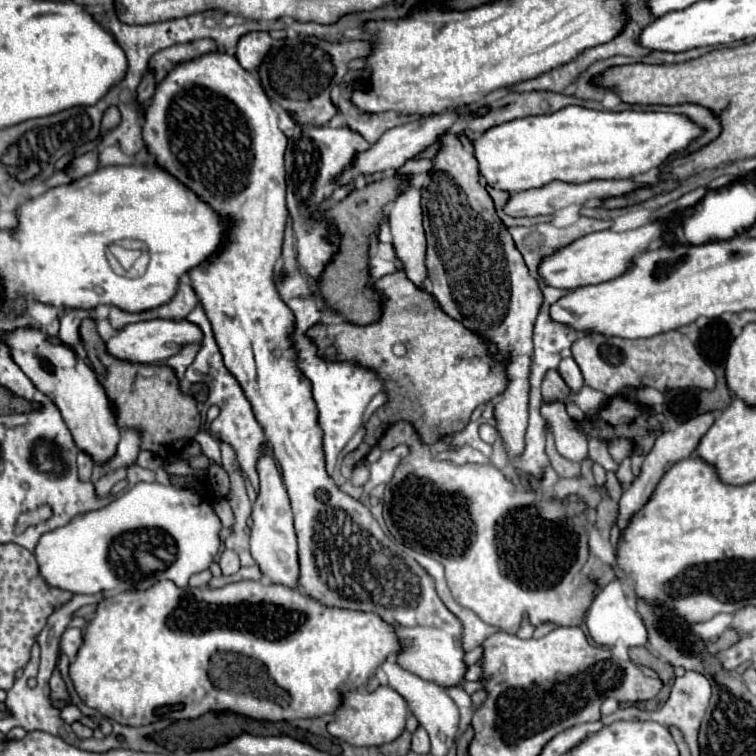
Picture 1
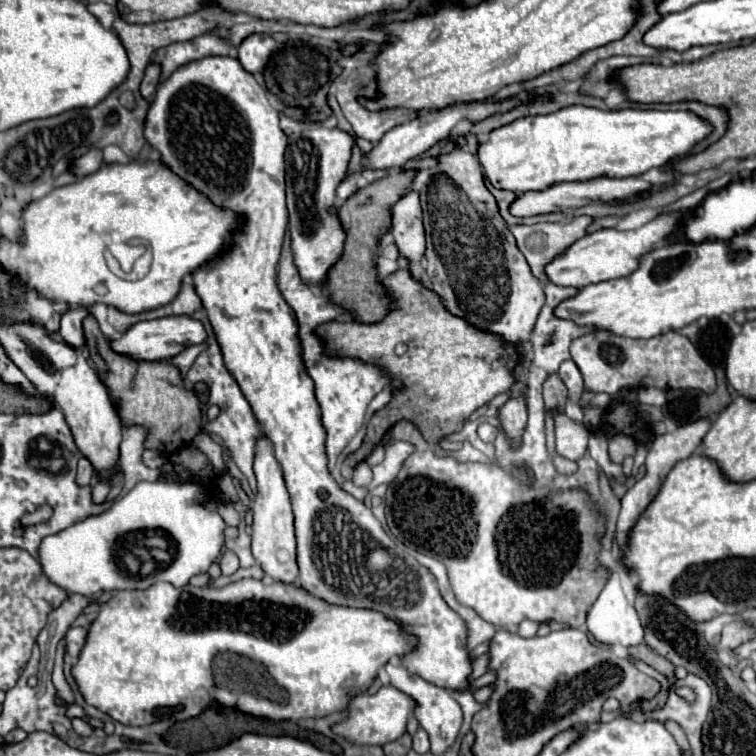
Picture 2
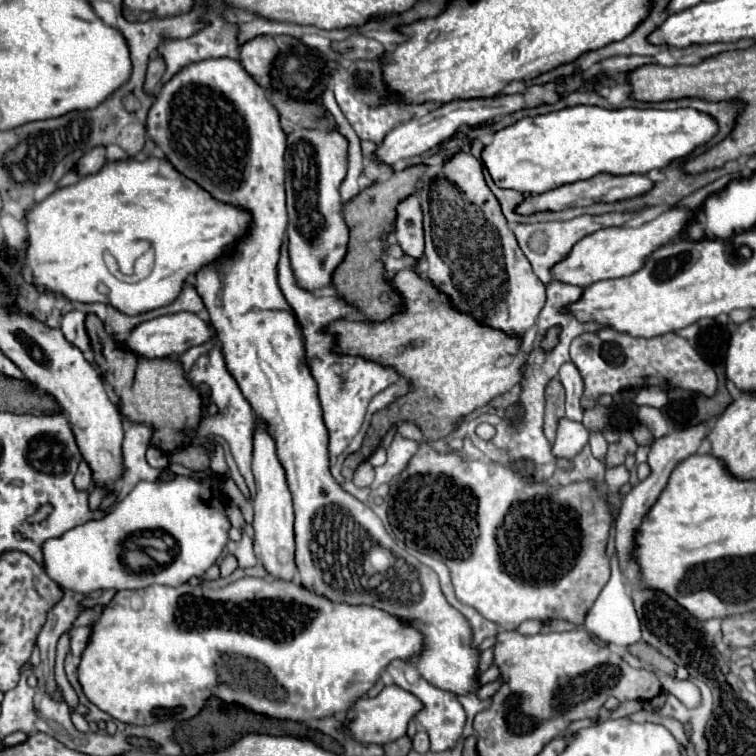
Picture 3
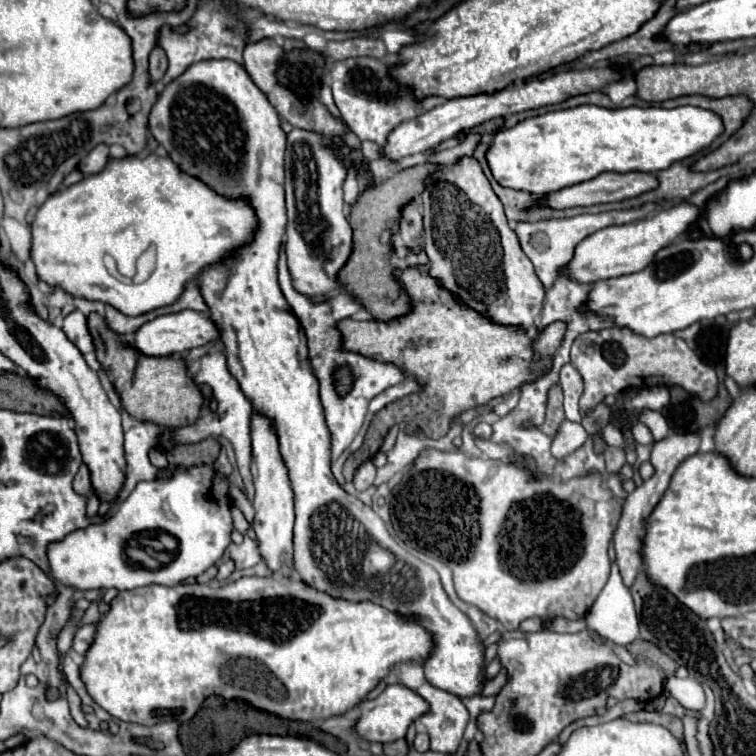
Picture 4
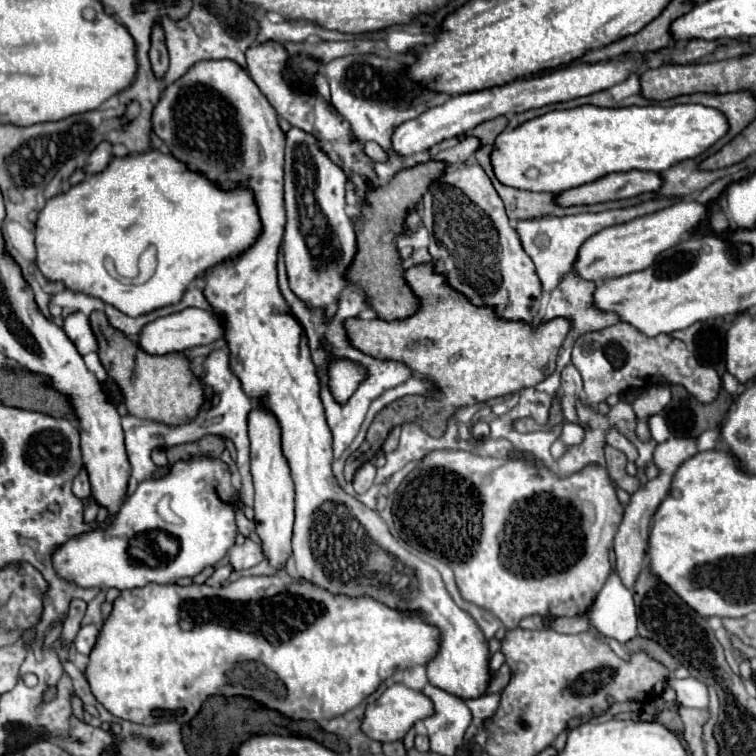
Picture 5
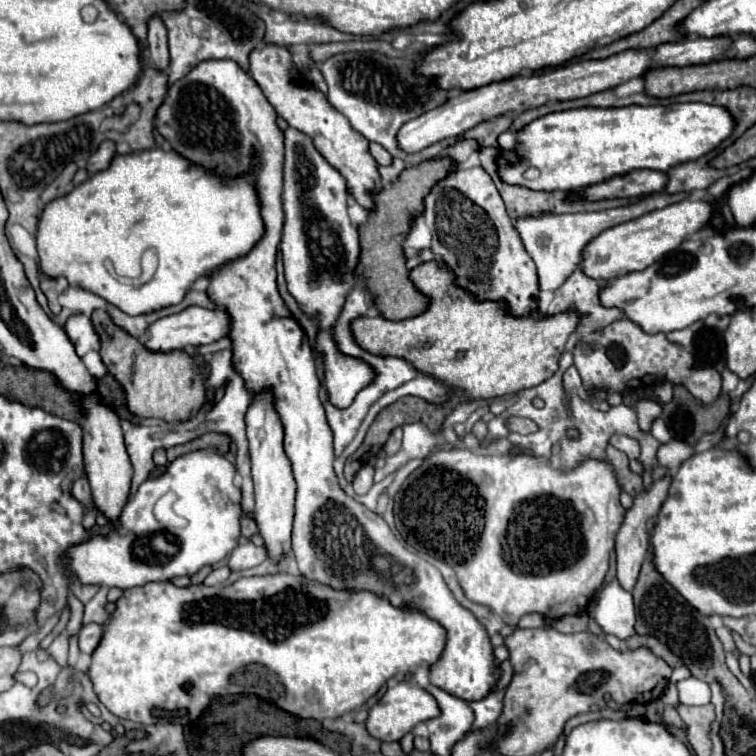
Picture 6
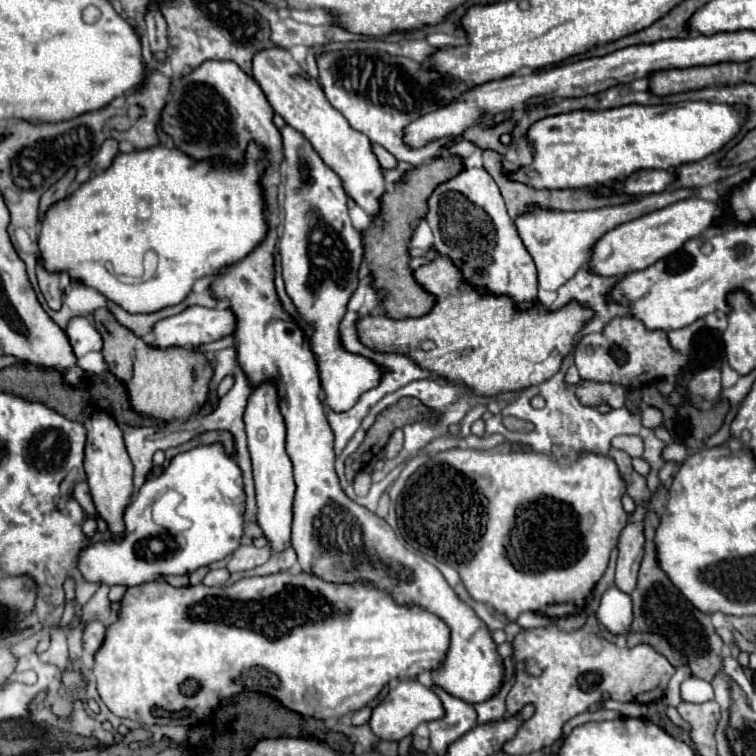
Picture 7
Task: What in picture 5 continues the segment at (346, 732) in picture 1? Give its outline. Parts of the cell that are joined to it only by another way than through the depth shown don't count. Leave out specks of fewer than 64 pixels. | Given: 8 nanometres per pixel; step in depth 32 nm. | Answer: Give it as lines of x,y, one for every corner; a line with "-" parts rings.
392,684
374,704
366,706
366,716
362,720
362,730
368,738
378,742
394,742
402,740
404,734
418,722
434,714
434,704
420,690
408,688
404,684

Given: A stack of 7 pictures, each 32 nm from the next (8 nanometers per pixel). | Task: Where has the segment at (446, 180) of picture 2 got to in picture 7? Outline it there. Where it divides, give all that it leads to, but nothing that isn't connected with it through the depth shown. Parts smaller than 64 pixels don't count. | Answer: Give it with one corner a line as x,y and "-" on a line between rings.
484,168
462,170
456,178
440,184
428,200
426,222
434,234
434,250
448,256
462,270
468,284
480,292
506,294
520,308
534,306
538,286
534,260
506,212
494,178

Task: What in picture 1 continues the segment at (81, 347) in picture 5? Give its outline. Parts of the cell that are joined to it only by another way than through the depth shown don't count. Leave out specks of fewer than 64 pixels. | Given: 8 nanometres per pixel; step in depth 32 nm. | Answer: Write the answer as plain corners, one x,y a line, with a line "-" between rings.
68,310
60,320
60,340
68,346
80,346
80,322
86,318
86,310

